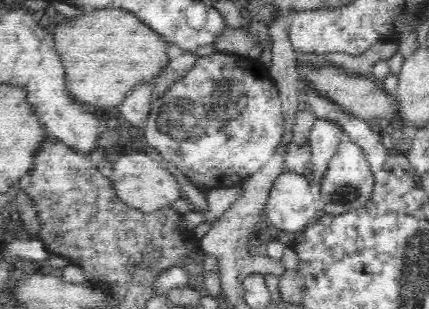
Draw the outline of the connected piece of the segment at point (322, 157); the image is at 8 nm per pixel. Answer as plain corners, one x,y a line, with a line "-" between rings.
321,118
314,120
309,136
311,155
308,176
315,194
319,193
322,177
325,176
329,166
328,162
334,156
338,145
348,140
350,137
335,122

